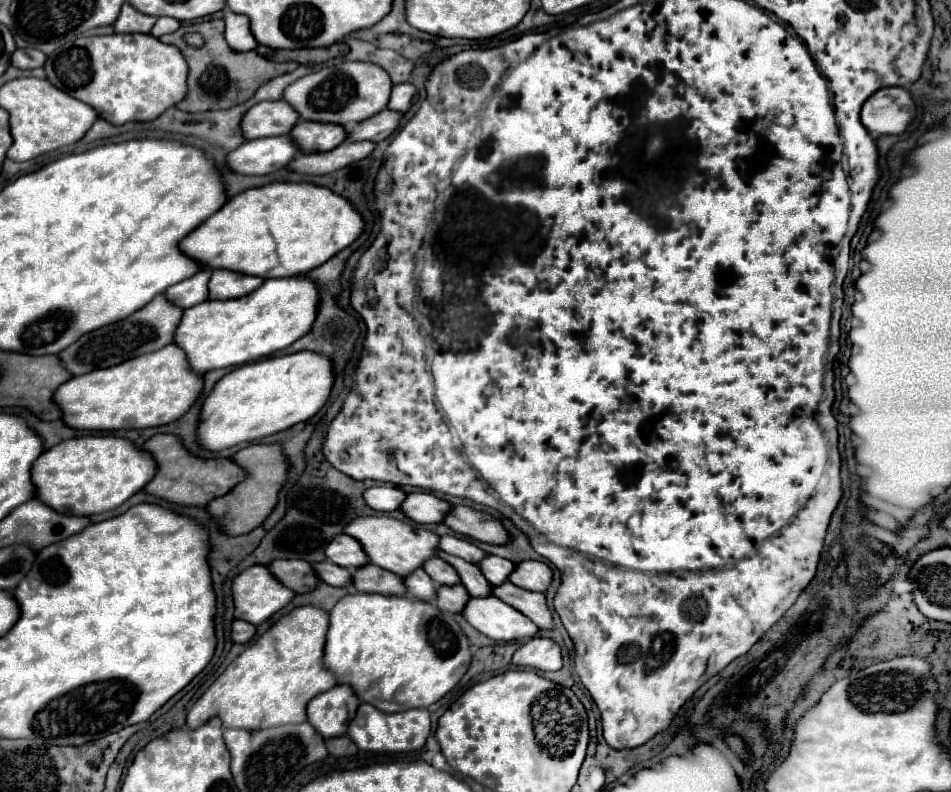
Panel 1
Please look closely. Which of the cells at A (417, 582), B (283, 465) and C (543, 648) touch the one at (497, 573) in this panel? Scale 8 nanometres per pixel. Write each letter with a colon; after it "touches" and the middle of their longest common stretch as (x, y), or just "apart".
A: apart
B: apart
C: apart

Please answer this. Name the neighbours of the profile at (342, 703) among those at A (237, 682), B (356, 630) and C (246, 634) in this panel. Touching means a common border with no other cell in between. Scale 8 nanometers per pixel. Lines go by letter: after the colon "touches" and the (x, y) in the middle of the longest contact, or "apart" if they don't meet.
A: touches (315, 697)
B: touches (352, 690)
C: apart

